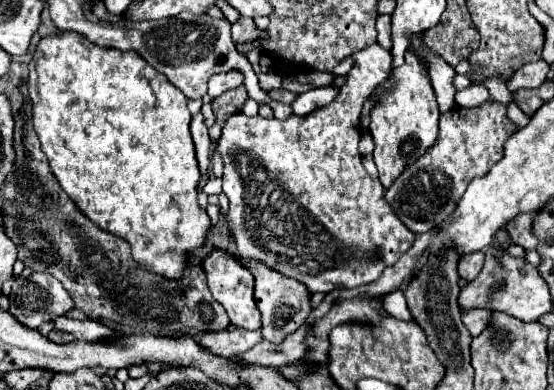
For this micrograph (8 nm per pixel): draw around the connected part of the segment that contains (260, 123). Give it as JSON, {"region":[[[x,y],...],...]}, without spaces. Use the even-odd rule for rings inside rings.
{"region":[[[374,43],[354,53],[352,59],[354,65],[346,75],[346,83],[330,105],[318,107],[304,117],[290,115],[284,121],[234,113],[226,119],[216,143],[224,159],[222,191],[230,199],[226,221],[238,255],[244,261],[262,261],[270,265],[270,269],[304,283],[312,293],[354,289],[376,281],[386,267],[392,267],[412,247],[416,239],[384,201],[382,183],[366,173],[358,151],[362,105],[374,87],[388,79],[392,57],[386,49]]]}

